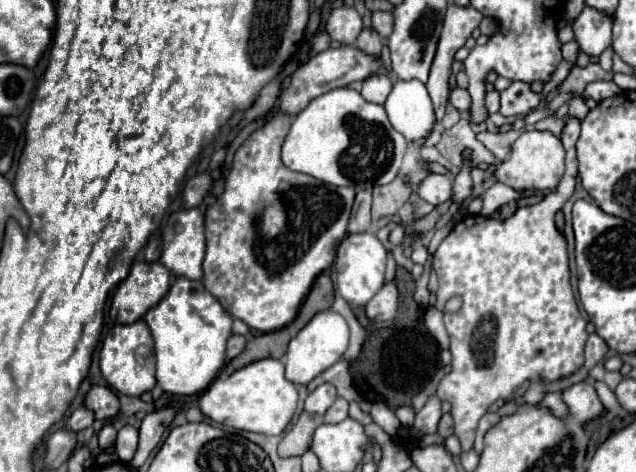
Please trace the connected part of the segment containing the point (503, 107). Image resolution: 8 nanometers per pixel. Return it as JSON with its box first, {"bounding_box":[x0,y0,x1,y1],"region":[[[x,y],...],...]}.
{"bounding_box":[500,81,546,117],"region":[[[512,81],[510,87],[500,93],[500,113],[522,117],[534,111],[542,101],[546,101],[544,95],[532,91],[530,83]]]}

